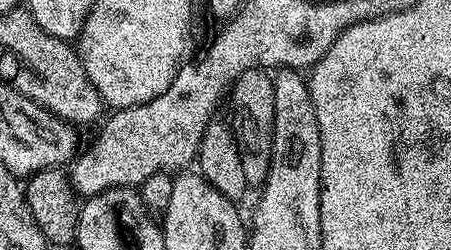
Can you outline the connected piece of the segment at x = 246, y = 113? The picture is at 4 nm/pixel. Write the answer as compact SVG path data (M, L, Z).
M251 68L242 73L230 90L232 99L232 135L238 145L238 157L242 157L242 169L250 185L263 184L270 169L270 153L274 137L274 89L276 84L267 70Z

